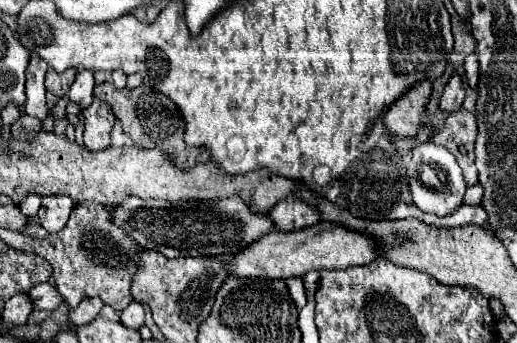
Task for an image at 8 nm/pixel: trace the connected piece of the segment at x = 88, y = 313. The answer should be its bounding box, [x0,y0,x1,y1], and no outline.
[69,298,103,324]

